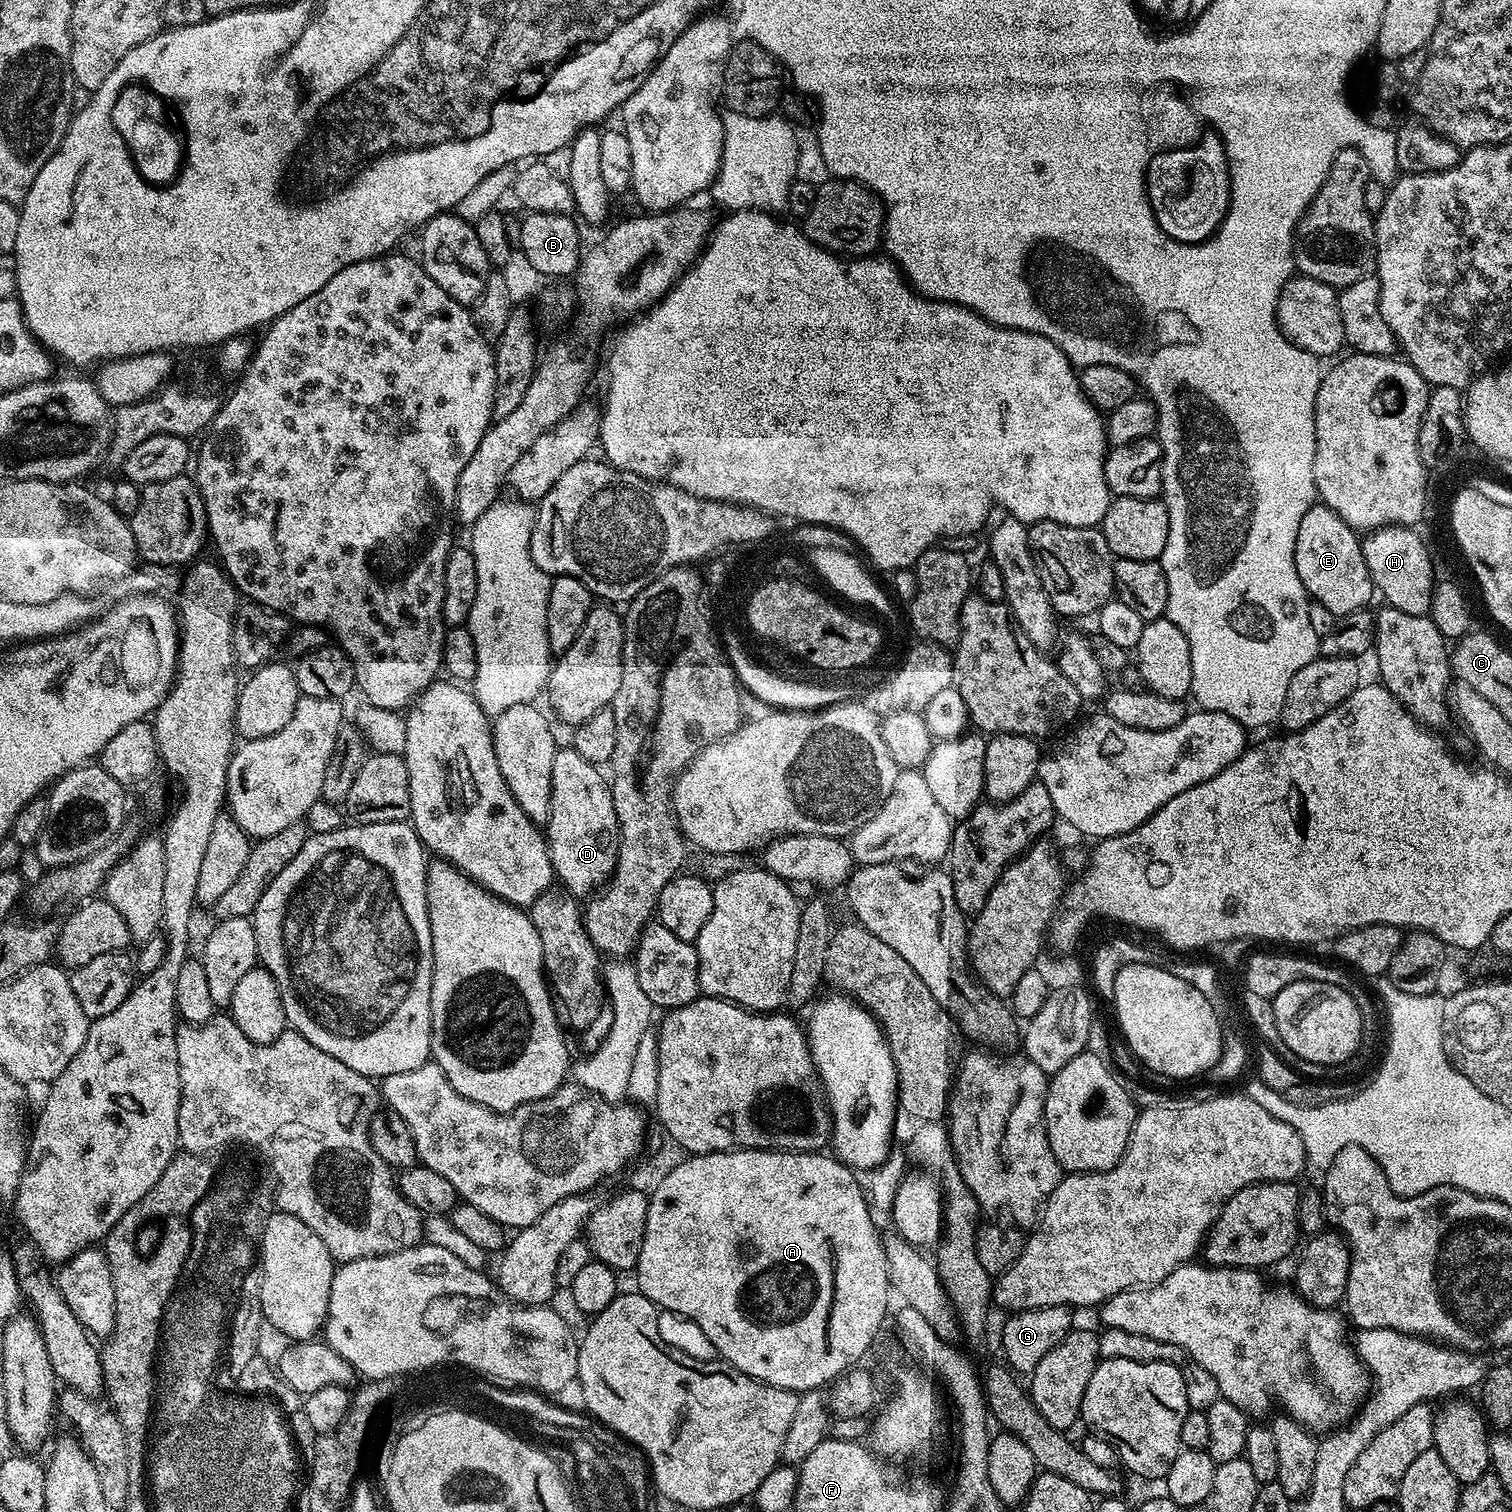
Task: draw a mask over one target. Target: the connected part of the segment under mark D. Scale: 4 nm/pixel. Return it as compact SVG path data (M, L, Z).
M560 746L557 747L556 753L554 754L554 766L552 767L552 773L550 774L550 786L552 787L552 797L550 798L551 810L548 812L548 823L546 825L546 839L548 842L548 853L552 859L552 871L554 873L555 879L560 880L565 889L573 897L588 898L593 895L597 890L604 887L608 883L611 874L614 869L616 869L616 855L618 854L618 846L620 845L620 823L616 817L616 811L614 810L614 802L612 801L612 789L610 787L609 781L606 779L605 773L604 776L599 767L590 762L586 762L586 758L582 758L582 754L578 754L576 749L571 746Z

